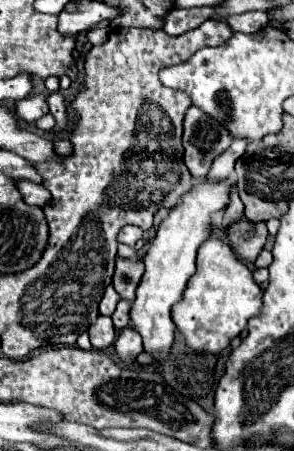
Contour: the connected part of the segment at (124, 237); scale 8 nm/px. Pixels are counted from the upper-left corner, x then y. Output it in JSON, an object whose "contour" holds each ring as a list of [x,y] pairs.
{"contour":[[[125,226],[119,230],[117,234],[117,242],[121,244],[127,244],[127,246],[135,246],[135,242],[143,236],[143,230],[137,228],[137,226]]]}

